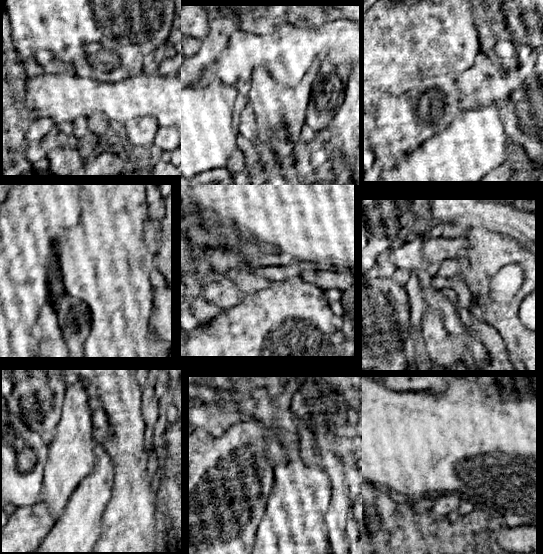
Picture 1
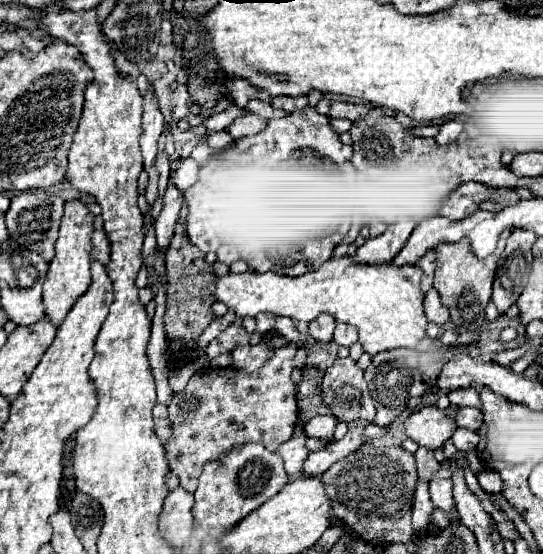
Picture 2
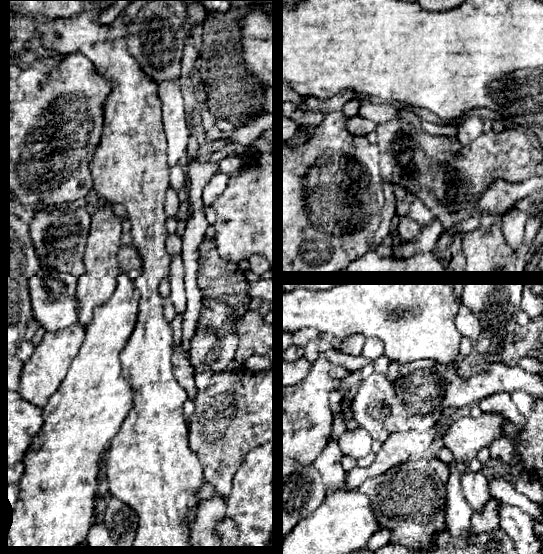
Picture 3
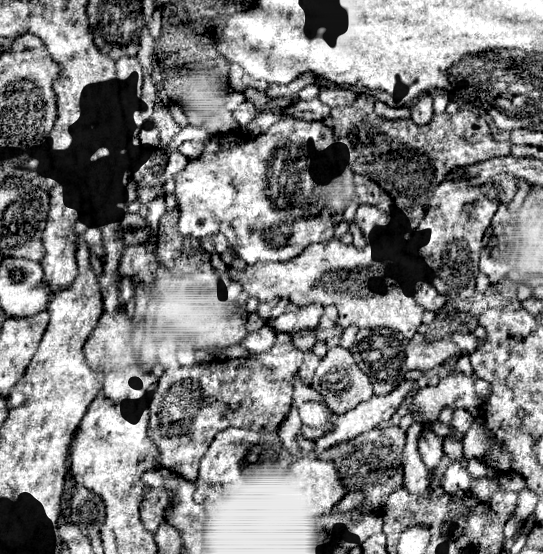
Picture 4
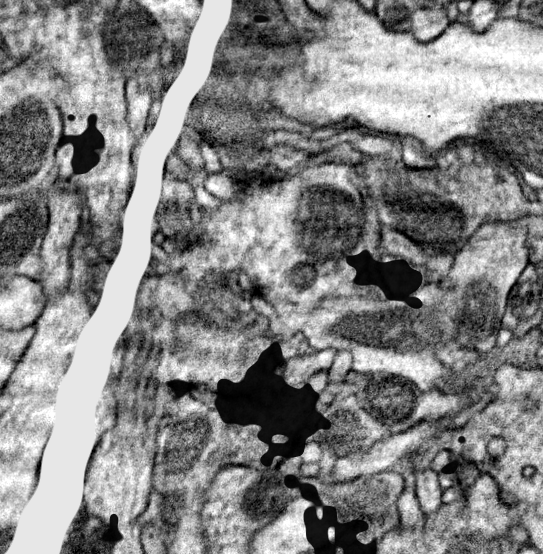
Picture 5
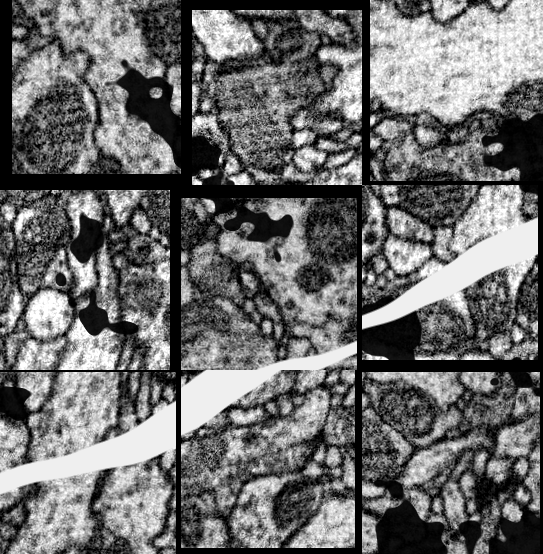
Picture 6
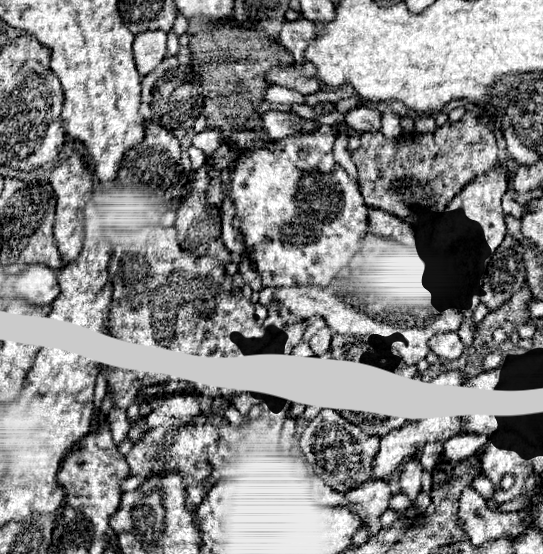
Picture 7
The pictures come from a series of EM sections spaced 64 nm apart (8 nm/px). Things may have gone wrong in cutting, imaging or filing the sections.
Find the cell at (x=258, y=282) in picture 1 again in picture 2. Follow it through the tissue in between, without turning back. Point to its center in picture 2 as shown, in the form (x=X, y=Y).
(x=267, y=111)

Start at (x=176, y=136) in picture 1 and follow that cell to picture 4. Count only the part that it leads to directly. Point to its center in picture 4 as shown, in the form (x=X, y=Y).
(x=329, y=318)

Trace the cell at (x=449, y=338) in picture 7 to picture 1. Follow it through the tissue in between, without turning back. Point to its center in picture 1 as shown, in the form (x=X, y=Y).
(x=249, y=126)

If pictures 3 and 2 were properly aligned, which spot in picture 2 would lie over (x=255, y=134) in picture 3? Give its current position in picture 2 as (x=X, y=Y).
(x=233, y=124)

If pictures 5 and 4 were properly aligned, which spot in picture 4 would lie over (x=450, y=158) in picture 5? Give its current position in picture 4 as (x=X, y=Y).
(x=423, y=107)

